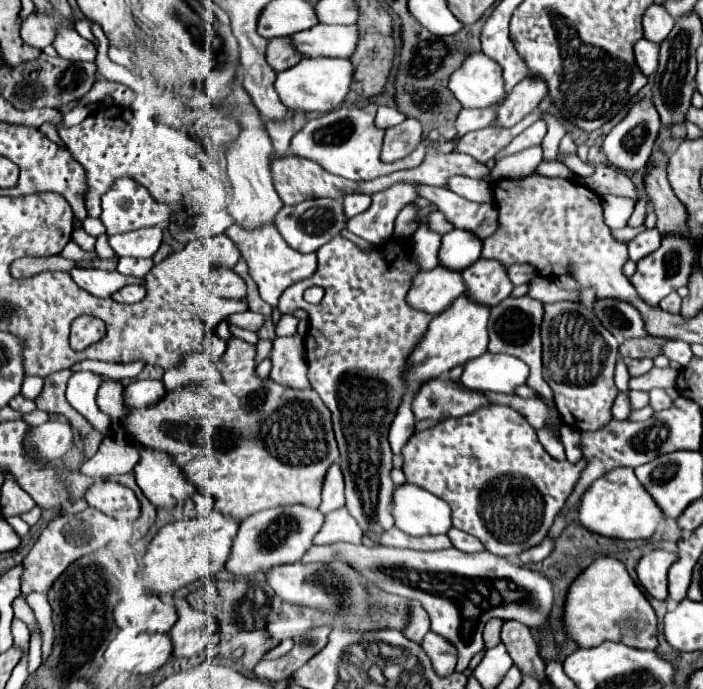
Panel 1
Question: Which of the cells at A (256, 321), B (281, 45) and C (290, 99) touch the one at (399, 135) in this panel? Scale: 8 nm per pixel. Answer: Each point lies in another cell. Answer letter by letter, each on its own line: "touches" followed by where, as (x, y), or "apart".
A: apart
B: apart
C: apart

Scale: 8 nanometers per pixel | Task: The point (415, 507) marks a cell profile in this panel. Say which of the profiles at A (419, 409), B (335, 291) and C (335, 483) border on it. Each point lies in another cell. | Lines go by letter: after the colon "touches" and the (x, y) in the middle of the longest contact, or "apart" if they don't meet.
A: apart
B: touches (391, 506)
C: apart

